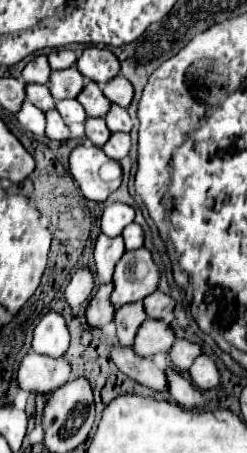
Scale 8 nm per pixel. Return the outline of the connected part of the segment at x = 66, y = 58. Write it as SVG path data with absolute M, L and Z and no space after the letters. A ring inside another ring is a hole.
M54 49L50 55L48 55L48 63L52 69L68 69L76 63L76 53L70 51L70 49Z

